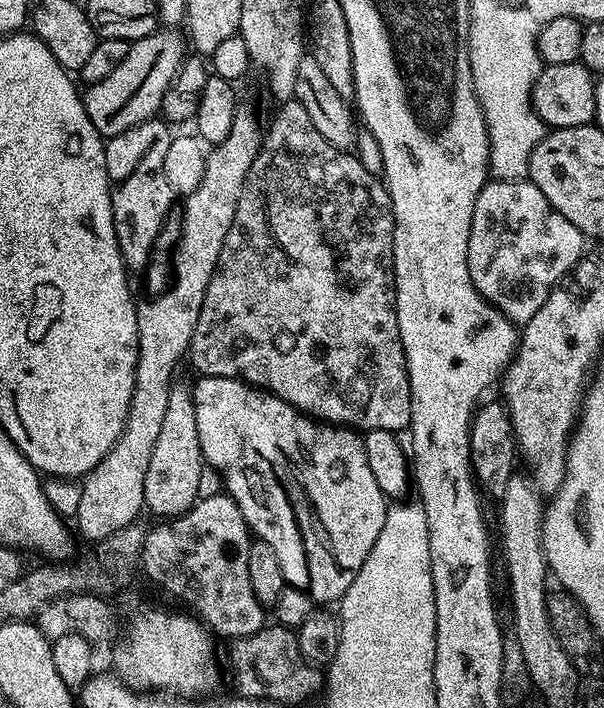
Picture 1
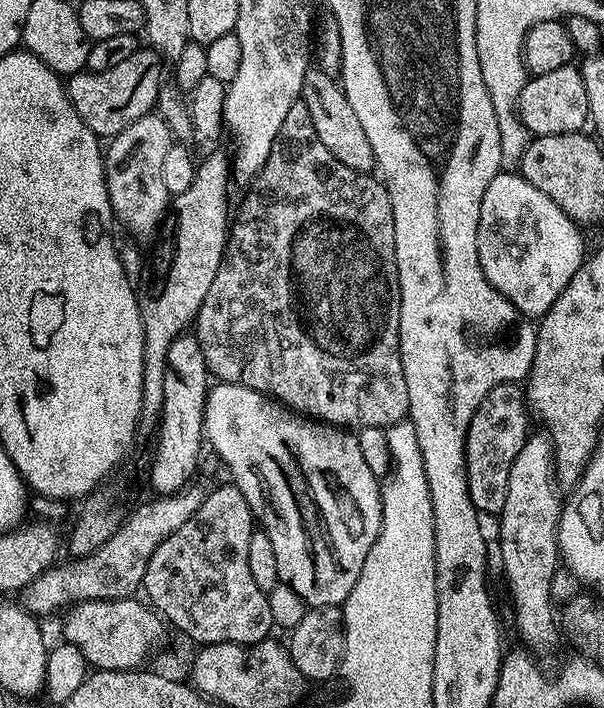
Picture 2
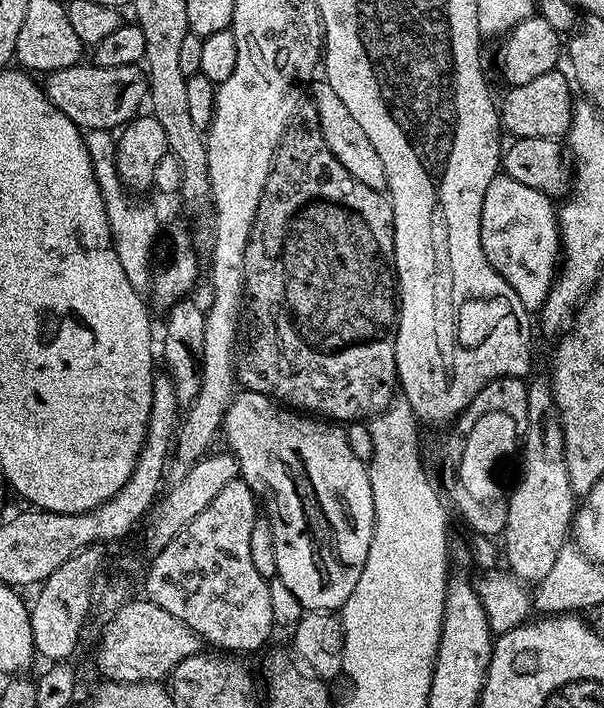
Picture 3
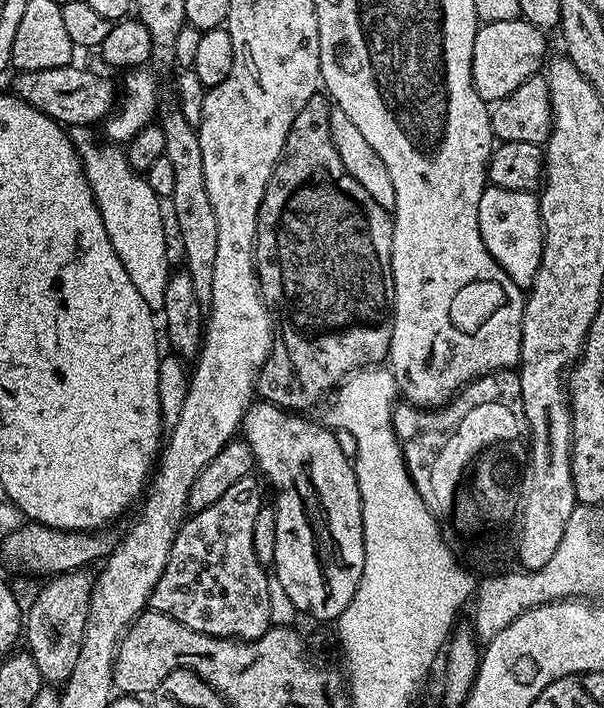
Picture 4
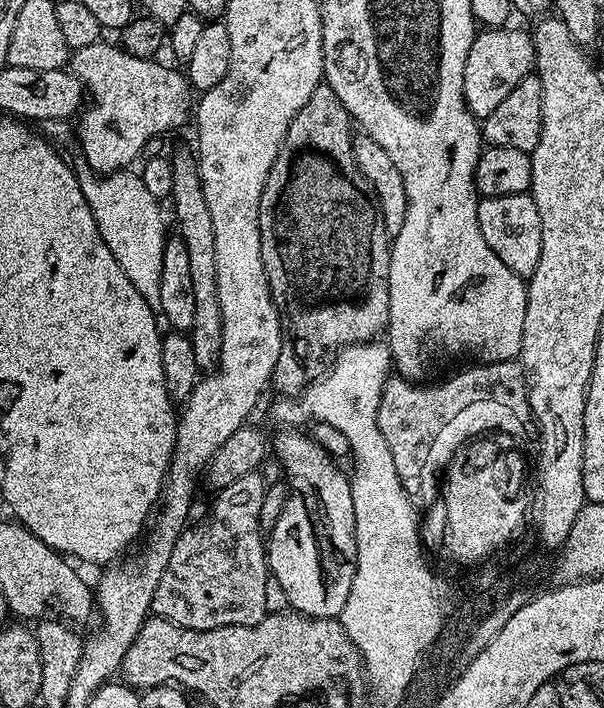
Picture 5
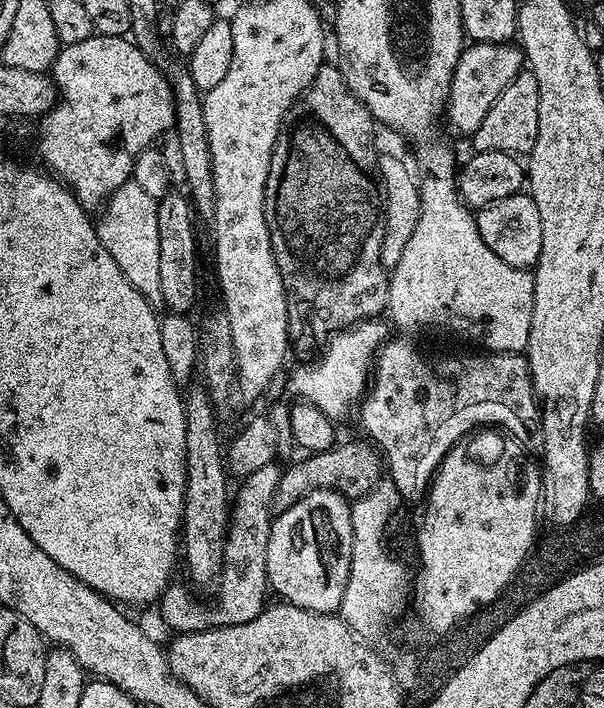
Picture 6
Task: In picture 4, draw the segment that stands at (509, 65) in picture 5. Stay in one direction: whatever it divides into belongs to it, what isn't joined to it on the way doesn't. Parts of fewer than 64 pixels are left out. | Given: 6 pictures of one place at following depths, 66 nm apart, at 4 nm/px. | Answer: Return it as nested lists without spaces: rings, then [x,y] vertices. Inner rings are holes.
[[[519,18],[481,23],[476,29],[472,55],[472,81],[480,97],[486,102],[501,100],[514,94],[522,82],[537,75],[545,67],[549,55],[548,40],[544,36],[547,36],[545,29]]]

